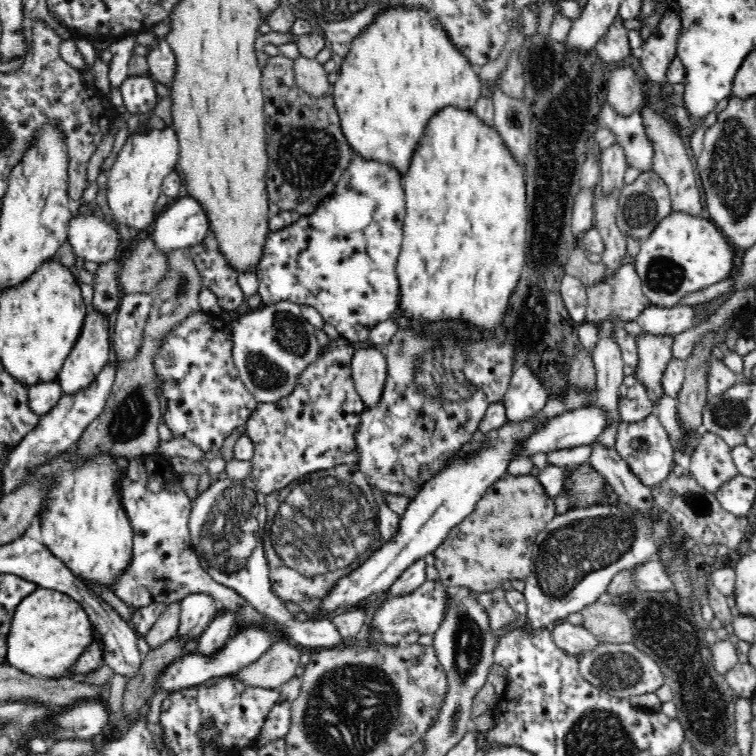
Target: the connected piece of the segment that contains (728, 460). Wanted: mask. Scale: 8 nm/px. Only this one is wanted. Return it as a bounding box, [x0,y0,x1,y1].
[688,432,738,492]

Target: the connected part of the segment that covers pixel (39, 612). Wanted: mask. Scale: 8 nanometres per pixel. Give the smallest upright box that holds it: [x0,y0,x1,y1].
[6,587,94,679]

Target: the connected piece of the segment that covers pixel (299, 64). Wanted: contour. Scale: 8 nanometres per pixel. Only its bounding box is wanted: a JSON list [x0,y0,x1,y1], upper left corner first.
[291,55,332,97]

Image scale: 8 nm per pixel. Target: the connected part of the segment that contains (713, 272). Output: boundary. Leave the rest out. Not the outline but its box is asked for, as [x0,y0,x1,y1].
[632,212,734,308]

